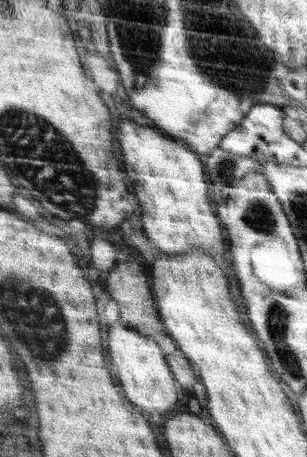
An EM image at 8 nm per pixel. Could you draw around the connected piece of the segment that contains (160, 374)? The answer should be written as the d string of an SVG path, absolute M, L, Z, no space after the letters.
M120 322L112 324L108 336L110 336L108 356L118 370L120 386L124 386L124 394L128 394L128 400L144 408L146 412L168 414L177 408L178 392L176 392L176 382L174 382L175 376L172 376L166 355L155 339L139 334L139 331L125 327Z

